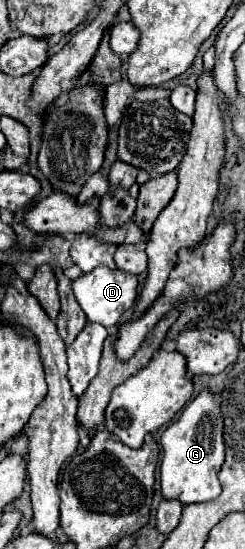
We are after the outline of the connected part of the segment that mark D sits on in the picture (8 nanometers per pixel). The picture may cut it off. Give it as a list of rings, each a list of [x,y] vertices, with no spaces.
[[[95,268],[95,272],[83,274],[75,280],[73,292],[89,322],[99,322],[105,328],[115,328],[121,322],[121,316],[135,308],[135,302],[139,298],[139,280],[135,274],[127,274],[123,270]]]

